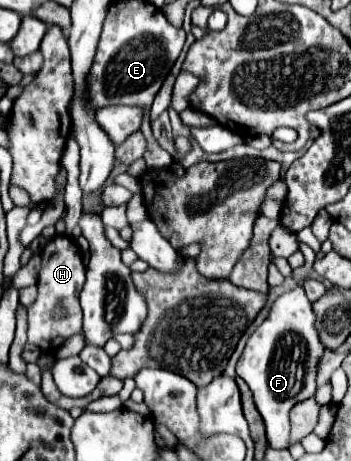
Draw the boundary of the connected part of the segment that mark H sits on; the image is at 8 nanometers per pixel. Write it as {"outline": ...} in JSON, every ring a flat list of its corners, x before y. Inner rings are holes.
{"outline":[[56,235,42,251,42,269,38,275,38,299,28,309,28,341,40,347,42,351,58,349,68,337,80,333,82,311,80,311,80,287,84,285,86,267,82,263,80,247,74,239,66,235],[62,307,64,317,56,319,54,309]]}

